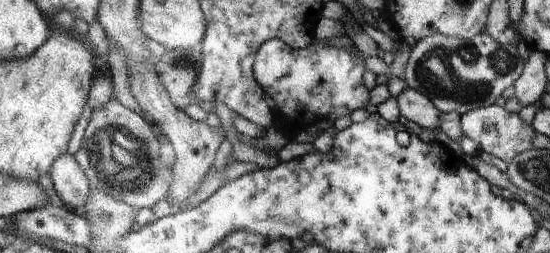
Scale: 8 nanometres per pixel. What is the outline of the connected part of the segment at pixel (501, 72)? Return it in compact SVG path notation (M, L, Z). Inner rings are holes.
M487 31L471 39L454 38L443 34L430 35L429 38L419 40L410 50L404 77L408 87L428 97L440 112L457 112L460 116L469 110L493 104L507 87L511 87L517 81L525 60L519 56L514 42L499 43Z

